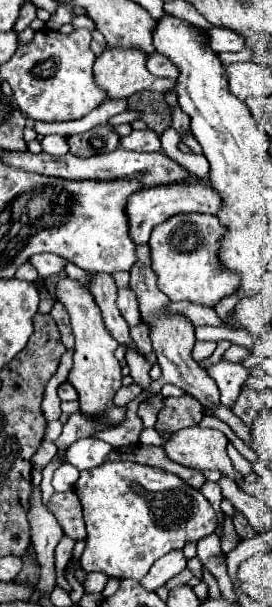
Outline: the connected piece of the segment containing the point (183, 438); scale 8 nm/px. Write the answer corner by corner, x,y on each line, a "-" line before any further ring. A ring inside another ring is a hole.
195,425
177,431
165,443
165,451
175,463
197,469
215,469
238,484
243,475
233,469
233,463
227,455
227,443
229,439
221,431
201,429

